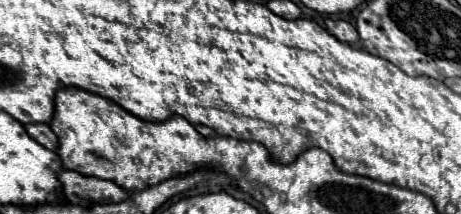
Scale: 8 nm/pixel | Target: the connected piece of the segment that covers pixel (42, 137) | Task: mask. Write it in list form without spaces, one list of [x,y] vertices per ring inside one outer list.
[[[26,124],[24,128],[44,148],[54,150],[54,152],[58,150],[58,136],[52,132],[52,128],[48,124]]]

